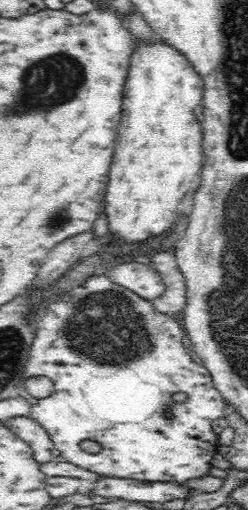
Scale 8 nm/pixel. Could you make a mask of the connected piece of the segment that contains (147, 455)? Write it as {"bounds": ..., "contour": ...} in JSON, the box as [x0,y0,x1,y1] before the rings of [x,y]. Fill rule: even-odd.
{"bounds":[22,275,227,484],"contour":[[[90,275],[90,277],[86,277],[86,281],[82,281],[82,285],[76,285],[72,289],[63,290],[62,293],[59,293],[55,299],[52,299],[52,301],[43,307],[42,315],[34,323],[34,339],[32,339],[30,345],[30,355],[28,355],[26,367],[22,370],[22,377],[24,379],[42,375],[42,377],[48,377],[48,379],[54,381],[54,393],[50,397],[38,399],[27,393],[23,394],[30,402],[30,418],[42,426],[43,431],[50,437],[50,442],[54,450],[59,453],[60,457],[64,457],[67,463],[82,469],[84,472],[96,473],[99,477],[180,484],[190,479],[210,476],[210,469],[212,469],[210,461],[217,454],[217,448],[220,446],[218,435],[212,430],[212,422],[215,419],[225,417],[225,408],[227,405],[223,403],[222,396],[218,395],[218,391],[215,391],[214,387],[211,387],[210,375],[207,375],[206,368],[202,367],[200,363],[196,363],[192,359],[192,356],[188,354],[188,350],[182,342],[185,336],[182,327],[177,322],[174,323],[171,336],[166,337],[158,329],[158,323],[160,323],[160,317],[158,315],[160,315],[160,312],[152,307],[152,303],[146,298],[140,297],[137,293],[114,283],[108,276]],[[180,392],[188,395],[188,399],[184,403],[178,403],[178,401],[172,399],[174,393]],[[87,439],[100,443],[102,453],[86,453],[86,451],[82,451],[80,443]]]}

